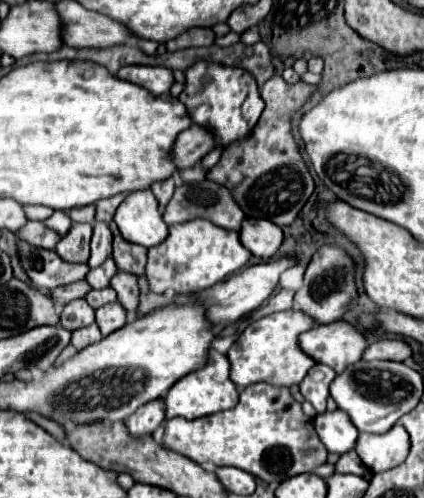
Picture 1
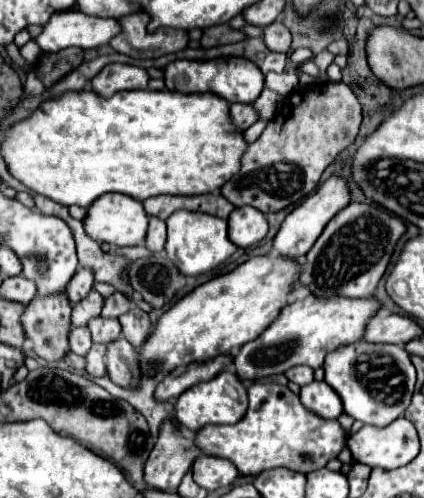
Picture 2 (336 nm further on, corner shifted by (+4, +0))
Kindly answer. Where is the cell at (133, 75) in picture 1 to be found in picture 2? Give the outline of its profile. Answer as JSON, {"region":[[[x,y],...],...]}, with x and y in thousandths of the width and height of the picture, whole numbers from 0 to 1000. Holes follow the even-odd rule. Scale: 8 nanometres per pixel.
{"region":[[[264,127],[264,131],[250,131],[217,159],[217,183],[236,195],[264,195],[278,183],[344,179],[349,163],[354,163],[354,155],[335,135]]]}

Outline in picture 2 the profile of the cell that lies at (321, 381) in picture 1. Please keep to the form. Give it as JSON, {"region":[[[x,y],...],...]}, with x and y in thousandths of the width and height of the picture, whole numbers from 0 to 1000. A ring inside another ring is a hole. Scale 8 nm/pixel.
{"region":[[[689,737],[670,749],[679,757],[679,765],[693,765],[698,773],[726,773],[741,761],[741,745],[731,737]]]}

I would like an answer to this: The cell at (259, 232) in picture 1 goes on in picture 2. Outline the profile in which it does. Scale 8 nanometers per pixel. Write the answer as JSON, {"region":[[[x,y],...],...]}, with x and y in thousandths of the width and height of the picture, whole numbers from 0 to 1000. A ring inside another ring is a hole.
{"region":[[[561,416],[538,436],[538,480],[561,496],[590,496],[623,480],[632,444],[623,428],[594,416]]]}

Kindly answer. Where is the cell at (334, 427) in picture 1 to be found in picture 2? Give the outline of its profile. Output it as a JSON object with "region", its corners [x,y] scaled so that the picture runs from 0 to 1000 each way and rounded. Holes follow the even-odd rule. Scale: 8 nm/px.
{"region":[[[736,765],[731,773],[708,777],[708,805],[764,841],[792,841],[811,825],[797,789],[764,765]]]}

